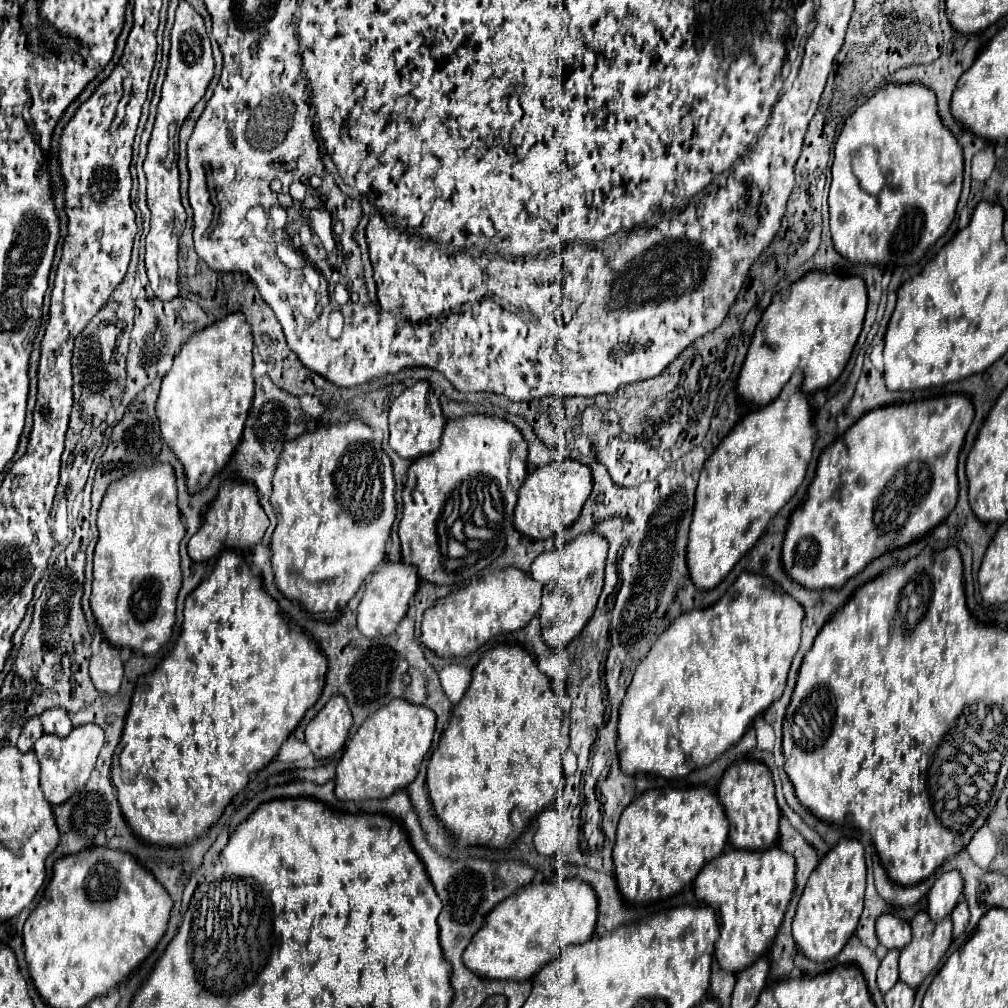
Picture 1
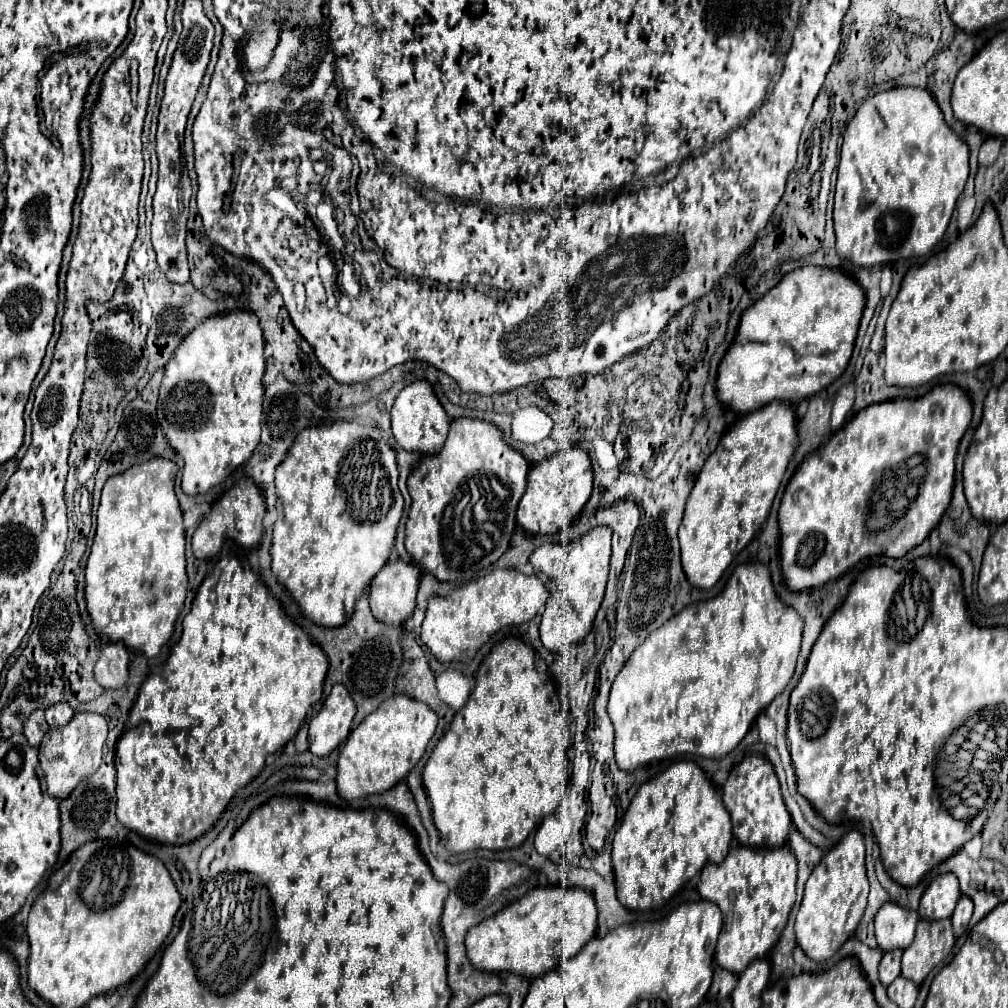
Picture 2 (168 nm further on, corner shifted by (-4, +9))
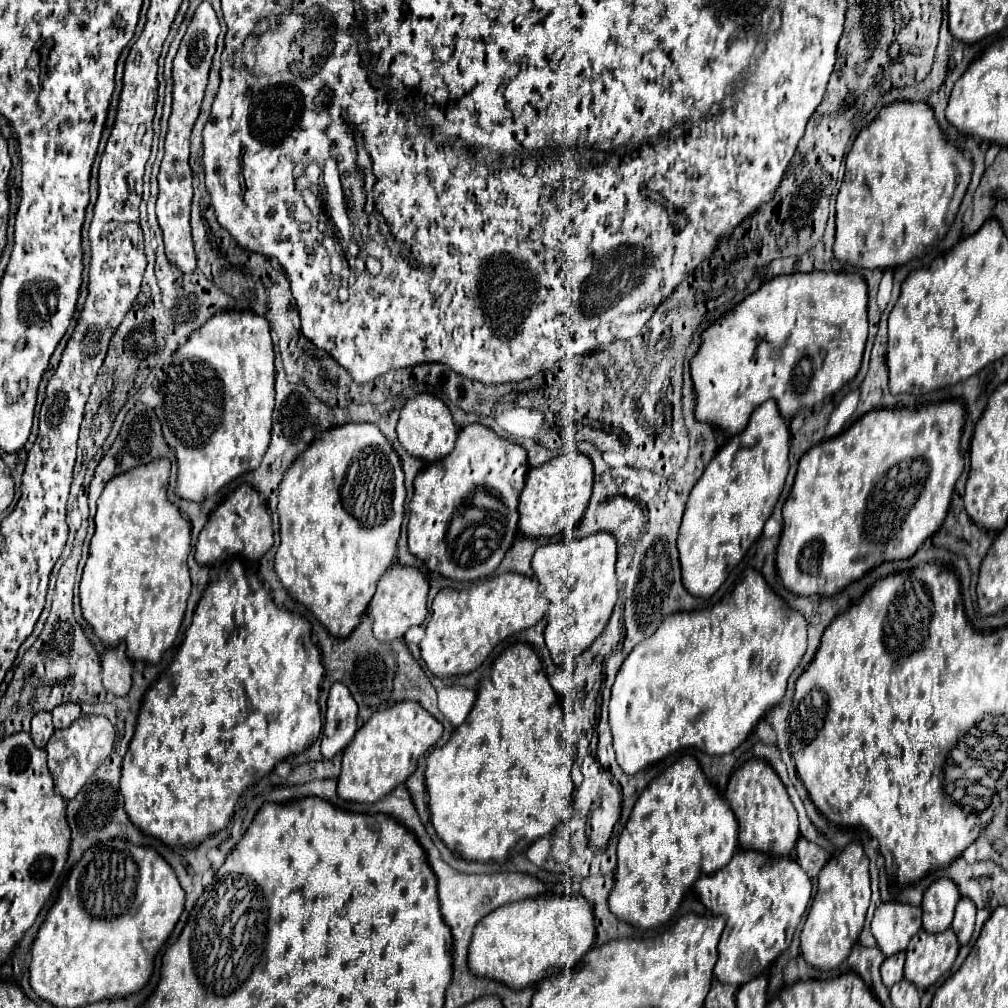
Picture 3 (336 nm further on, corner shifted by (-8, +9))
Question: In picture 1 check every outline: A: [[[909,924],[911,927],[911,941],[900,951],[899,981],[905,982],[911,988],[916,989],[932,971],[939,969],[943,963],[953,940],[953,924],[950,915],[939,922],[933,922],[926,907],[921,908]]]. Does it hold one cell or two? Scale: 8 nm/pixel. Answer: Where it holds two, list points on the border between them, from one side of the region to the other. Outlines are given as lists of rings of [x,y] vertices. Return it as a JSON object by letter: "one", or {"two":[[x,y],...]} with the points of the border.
{"A":"one"}

